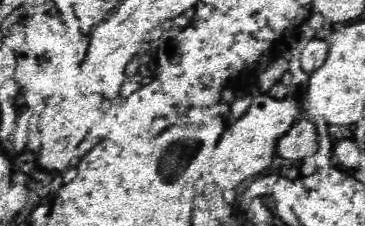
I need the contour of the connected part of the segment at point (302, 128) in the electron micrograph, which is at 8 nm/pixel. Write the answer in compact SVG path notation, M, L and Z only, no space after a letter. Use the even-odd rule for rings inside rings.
M298 119L278 141L276 153L288 161L302 161L316 149L314 125L306 119Z

